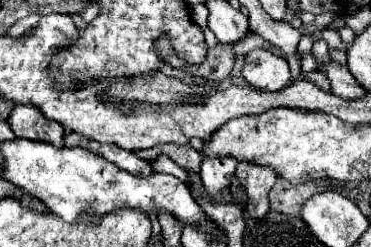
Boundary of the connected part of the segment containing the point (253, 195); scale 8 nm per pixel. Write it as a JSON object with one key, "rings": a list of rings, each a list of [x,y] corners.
{"rings":[[[240,162],[236,168],[236,176],[248,196],[248,214],[254,218],[262,218],[270,208],[268,192],[276,182],[276,174],[268,166]]]}

